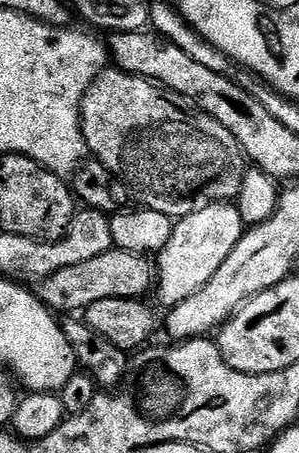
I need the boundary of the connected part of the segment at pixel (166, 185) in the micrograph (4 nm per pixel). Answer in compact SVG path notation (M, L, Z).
M116 67L106 68L85 92L81 100L81 130L86 150L125 182L144 208L174 219L203 211L203 207L236 202L245 182L247 158L223 123L215 123L215 119L182 103L160 85Z

